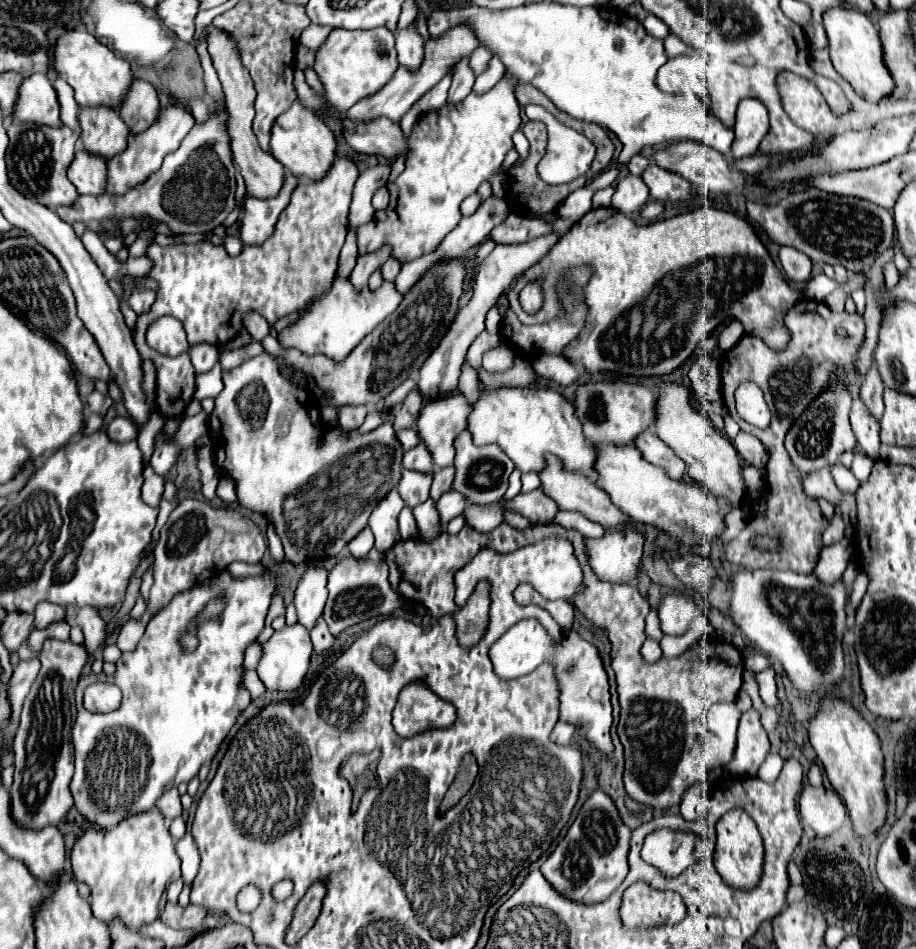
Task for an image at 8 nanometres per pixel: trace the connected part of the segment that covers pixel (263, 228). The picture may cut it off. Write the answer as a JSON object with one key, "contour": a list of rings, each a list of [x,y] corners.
{"contour":[[[288,175],[284,183],[284,191],[276,199],[256,199],[256,197],[246,197],[246,213],[242,221],[242,243],[244,245],[262,245],[266,239],[272,237],[274,227],[278,223],[280,213],[290,201],[290,193],[296,187],[298,179]]]}

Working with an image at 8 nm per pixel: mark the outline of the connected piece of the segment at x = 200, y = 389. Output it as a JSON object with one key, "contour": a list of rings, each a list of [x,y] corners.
{"contour":[[[220,361],[204,374],[196,376],[194,397],[203,400],[206,397],[216,397],[223,389],[222,368]]]}

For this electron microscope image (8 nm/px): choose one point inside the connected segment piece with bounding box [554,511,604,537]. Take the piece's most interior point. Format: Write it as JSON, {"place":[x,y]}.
{"place":[568,520]}

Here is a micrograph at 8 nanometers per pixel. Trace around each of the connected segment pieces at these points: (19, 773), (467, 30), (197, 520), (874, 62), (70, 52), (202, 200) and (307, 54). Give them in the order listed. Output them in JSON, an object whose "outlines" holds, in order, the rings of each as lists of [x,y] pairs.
{"outlines":[[[[46,641],[40,651],[42,669],[24,699],[20,725],[14,735],[14,783],[10,789],[14,819],[32,829],[58,825],[58,821],[72,809],[72,795],[68,783],[74,771],[72,723],[76,715],[74,689],[84,665],[88,663],[86,645],[68,641]]],[[[464,21],[464,23],[460,23],[460,25],[452,27],[452,29],[448,29],[446,33],[442,33],[442,35],[436,37],[436,39],[428,39],[428,41],[426,41],[424,63],[422,63],[416,71],[408,71],[404,65],[398,67],[398,71],[394,73],[394,77],[392,77],[380,91],[376,91],[374,95],[364,97],[364,99],[360,99],[356,105],[352,105],[352,107],[348,109],[348,117],[350,117],[350,119],[358,119],[358,121],[370,121],[370,119],[374,119],[374,117],[384,115],[384,117],[388,117],[388,119],[392,119],[392,121],[398,123],[398,121],[402,119],[402,115],[404,115],[424,93],[428,93],[442,77],[446,77],[446,73],[448,73],[452,67],[456,67],[456,63],[458,63],[460,59],[470,57],[472,51],[482,45],[482,41],[476,37],[476,31],[472,31],[472,29],[474,29],[474,27],[470,27],[470,23]]],[[[196,499],[180,501],[160,529],[158,549],[154,549],[154,583],[150,589],[148,611],[168,605],[174,595],[188,591],[198,583],[218,575],[234,561],[260,563],[266,549],[266,539],[260,527],[244,515],[240,515],[238,521],[236,509],[230,509],[226,505],[214,507],[208,501]]],[[[836,7],[824,11],[822,23],[830,41],[828,49],[836,71],[868,101],[878,101],[884,95],[888,95],[894,87],[894,81],[882,63],[882,47],[880,47],[878,31],[874,23],[868,19],[868,15],[850,7]]],[[[76,29],[66,31],[56,39],[52,51],[52,69],[58,75],[62,75],[74,89],[74,99],[78,101],[80,107],[96,107],[96,105],[116,107],[132,81],[132,71],[126,59],[118,57],[112,49],[102,45],[88,31]]],[[[210,107],[210,115],[204,123],[196,123],[190,135],[182,141],[180,149],[164,159],[162,171],[150,175],[148,183],[132,189],[124,197],[110,195],[80,195],[74,205],[58,207],[56,213],[62,221],[104,221],[122,219],[130,215],[150,215],[166,223],[174,233],[202,233],[216,229],[228,213],[234,209],[236,193],[236,167],[232,163],[232,139],[228,133],[226,107]]],[[[298,45],[296,47],[296,67],[298,69],[306,69],[306,67],[312,67],[314,65],[314,49],[308,49],[304,45]]]]}

